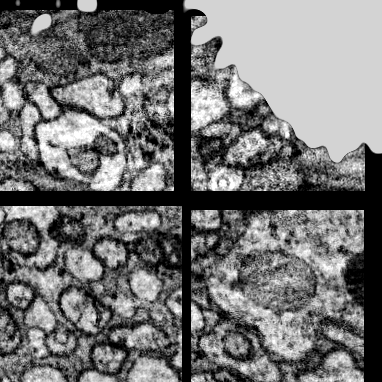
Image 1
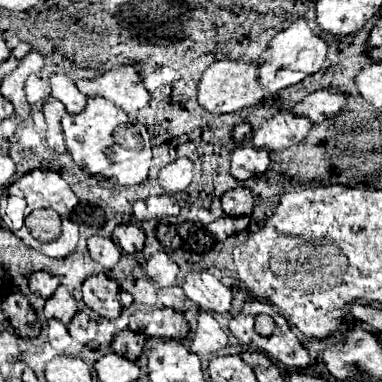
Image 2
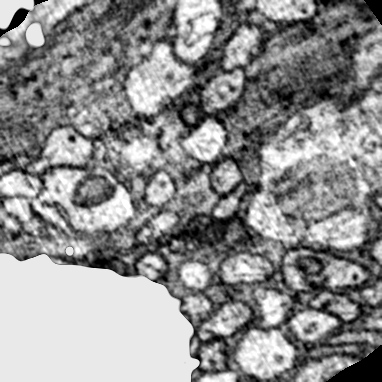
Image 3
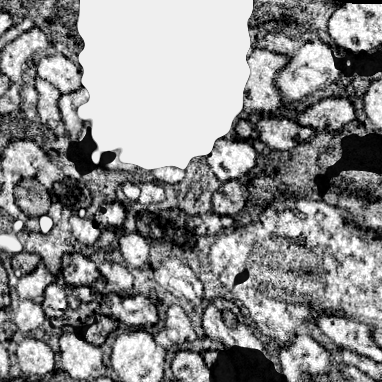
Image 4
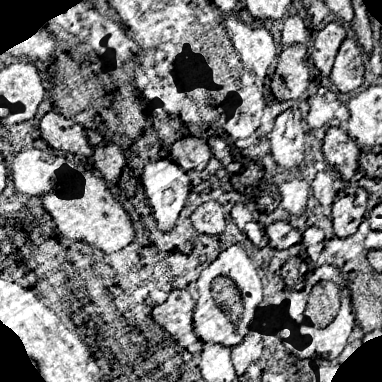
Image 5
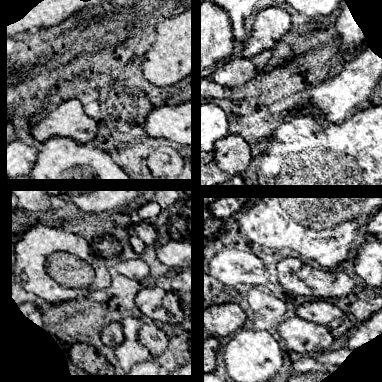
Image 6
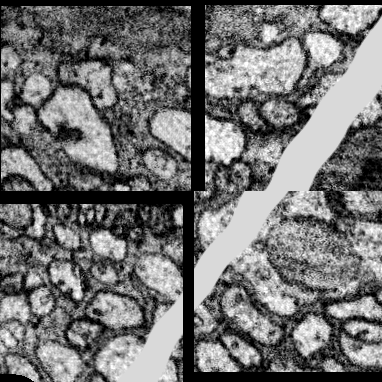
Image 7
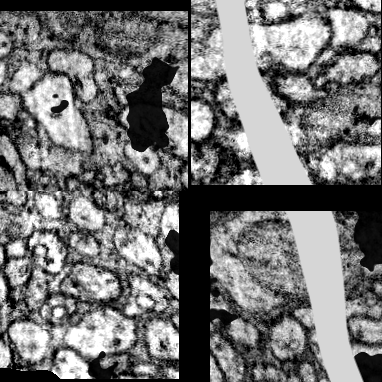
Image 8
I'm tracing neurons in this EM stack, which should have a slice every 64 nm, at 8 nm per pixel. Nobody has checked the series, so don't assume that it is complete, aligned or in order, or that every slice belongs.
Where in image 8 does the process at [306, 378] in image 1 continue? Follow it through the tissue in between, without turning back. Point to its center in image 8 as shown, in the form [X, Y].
[287, 338]

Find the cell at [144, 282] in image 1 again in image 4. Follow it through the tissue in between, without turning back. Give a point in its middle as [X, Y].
[134, 248]

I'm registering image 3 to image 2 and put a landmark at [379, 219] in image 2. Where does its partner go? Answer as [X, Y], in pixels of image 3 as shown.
[352, 114]

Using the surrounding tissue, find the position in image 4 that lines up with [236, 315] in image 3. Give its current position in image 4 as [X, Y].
[144, 315]

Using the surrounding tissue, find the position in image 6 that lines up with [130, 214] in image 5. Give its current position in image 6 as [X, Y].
[176, 85]

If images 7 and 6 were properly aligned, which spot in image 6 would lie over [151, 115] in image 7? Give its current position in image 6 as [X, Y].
[134, 124]

